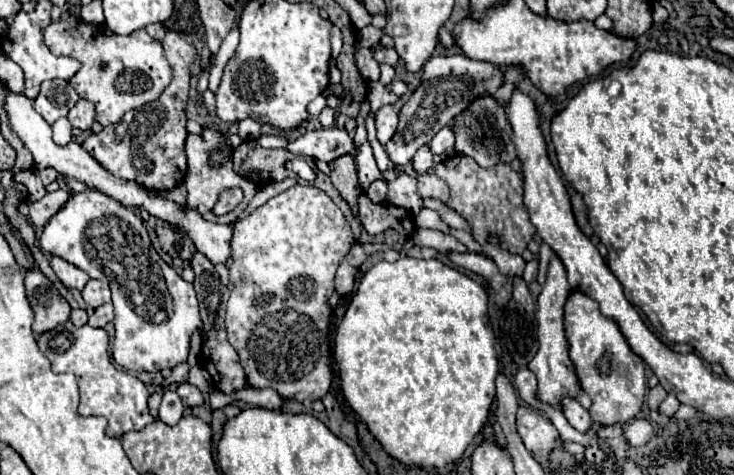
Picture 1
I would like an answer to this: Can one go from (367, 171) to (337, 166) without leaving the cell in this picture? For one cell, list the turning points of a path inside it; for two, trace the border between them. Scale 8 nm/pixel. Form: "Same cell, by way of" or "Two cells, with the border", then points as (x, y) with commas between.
Two cells, with the border (356, 165), (358, 181), (360, 182), (360, 185), (363, 187), (364, 191)

